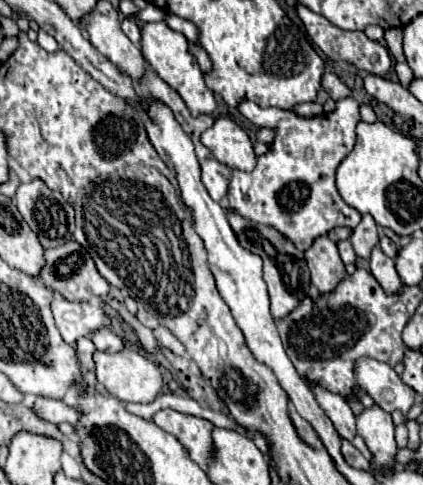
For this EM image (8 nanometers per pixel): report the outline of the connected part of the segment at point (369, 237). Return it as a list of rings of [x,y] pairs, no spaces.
[[[362,214],[360,224],[352,230],[350,244],[354,246],[354,252],[358,258],[366,258],[372,250],[372,246],[378,244],[378,226],[370,214]]]

